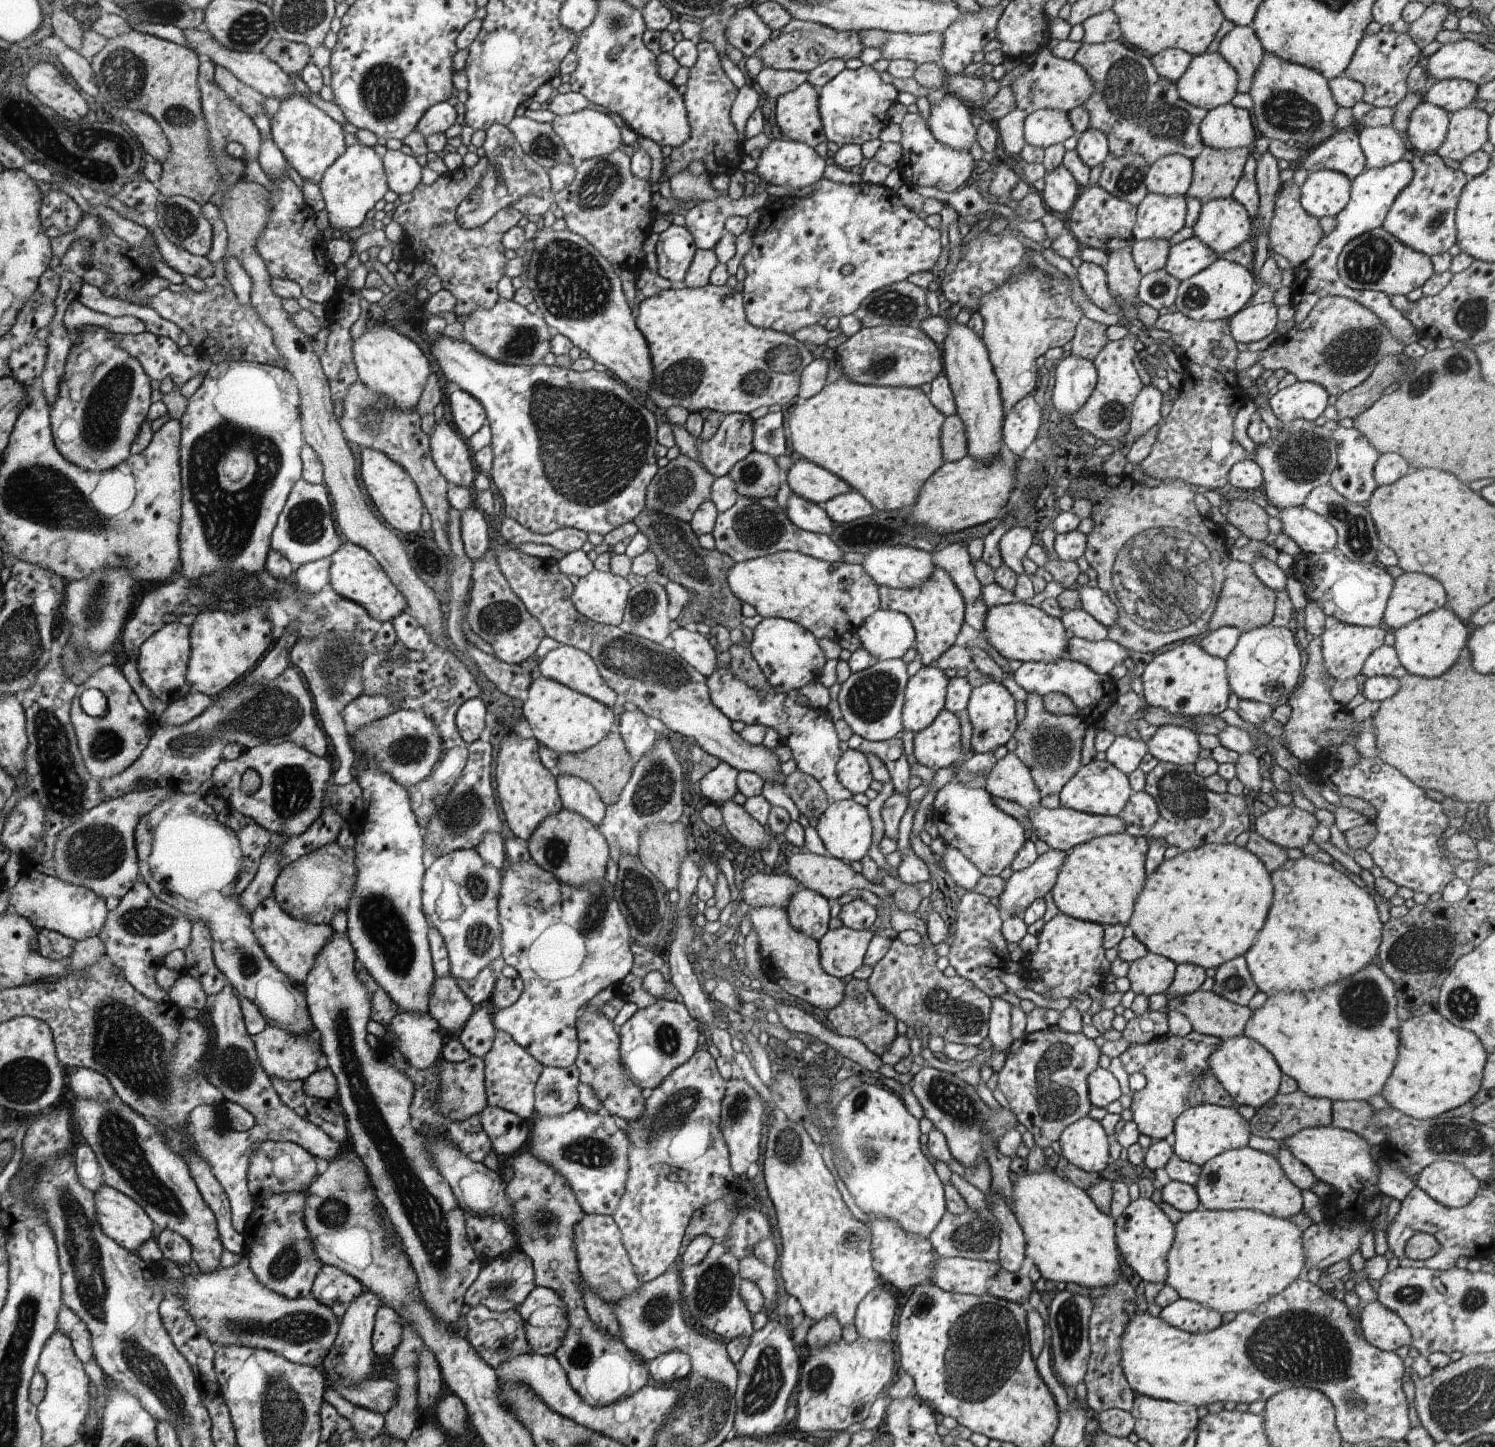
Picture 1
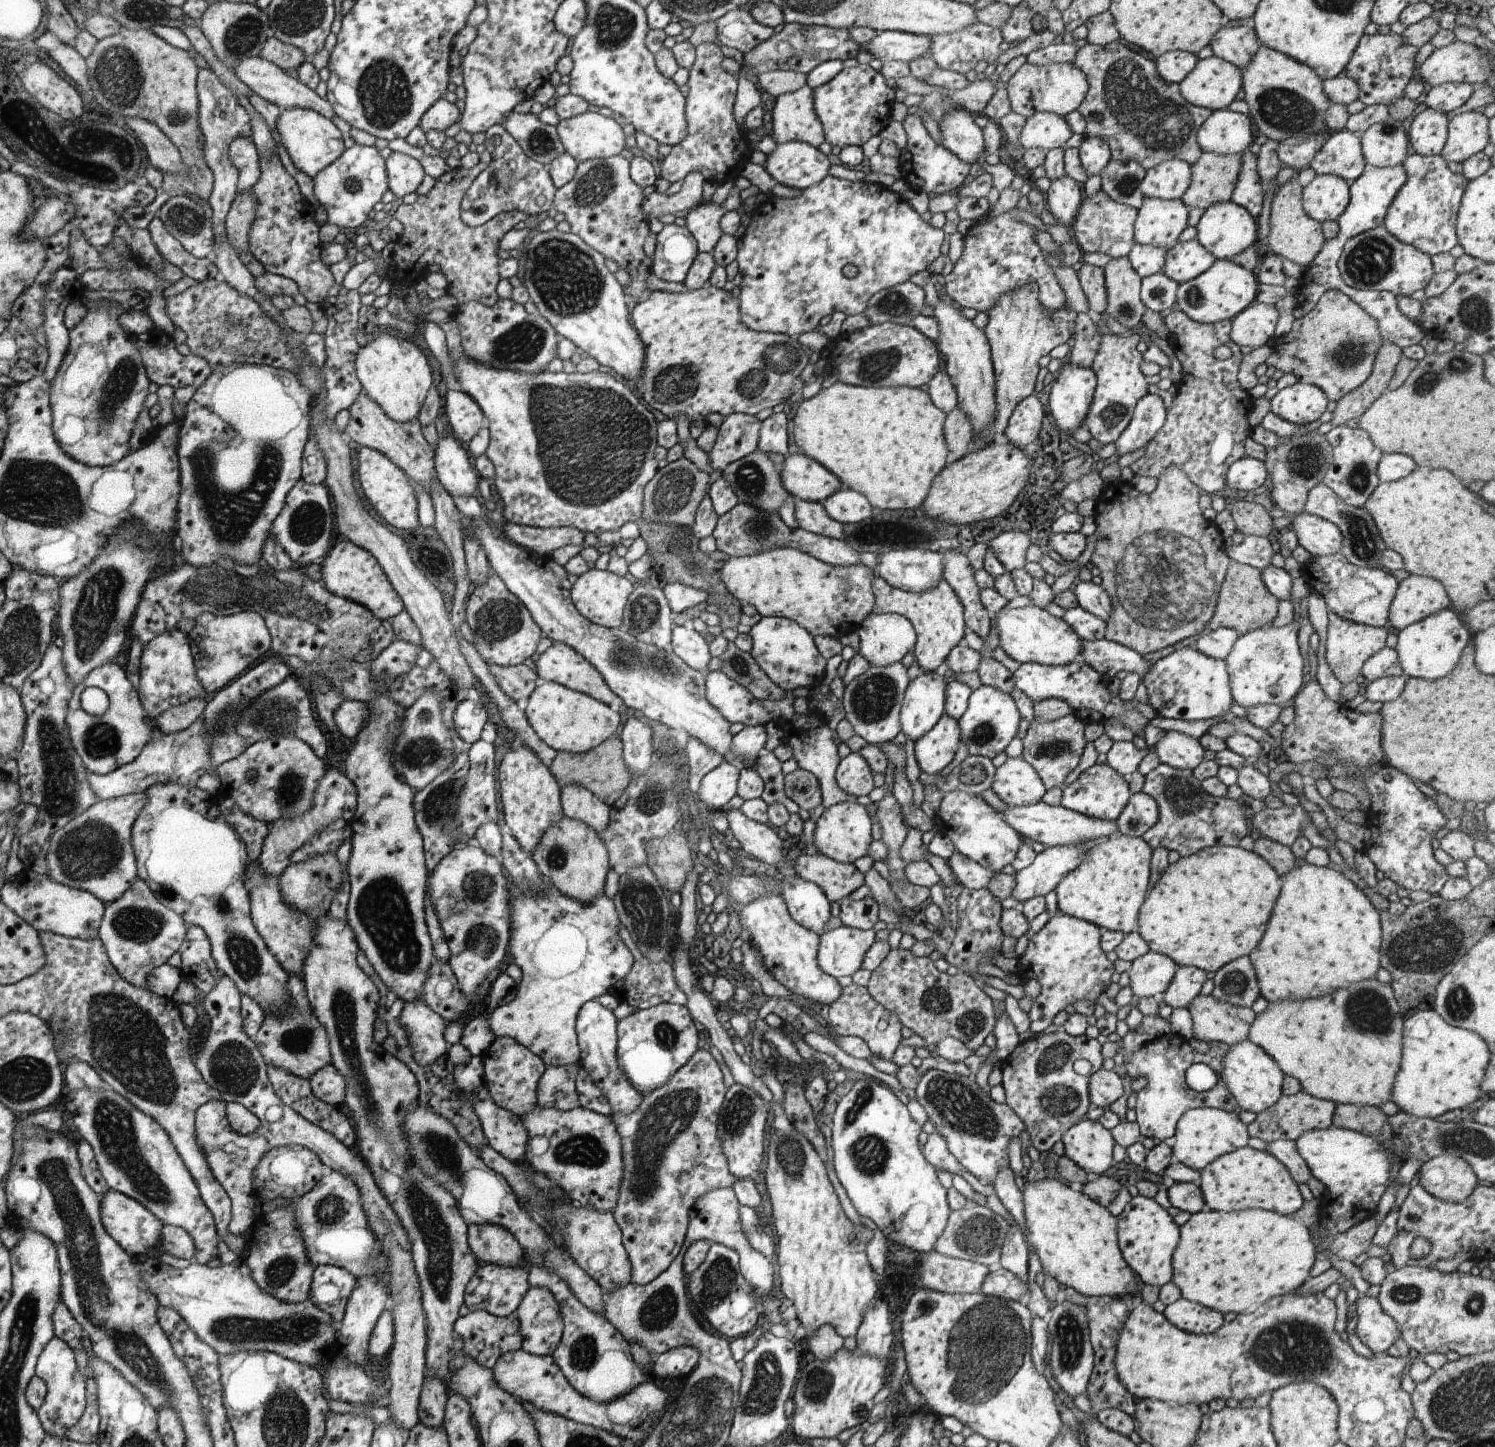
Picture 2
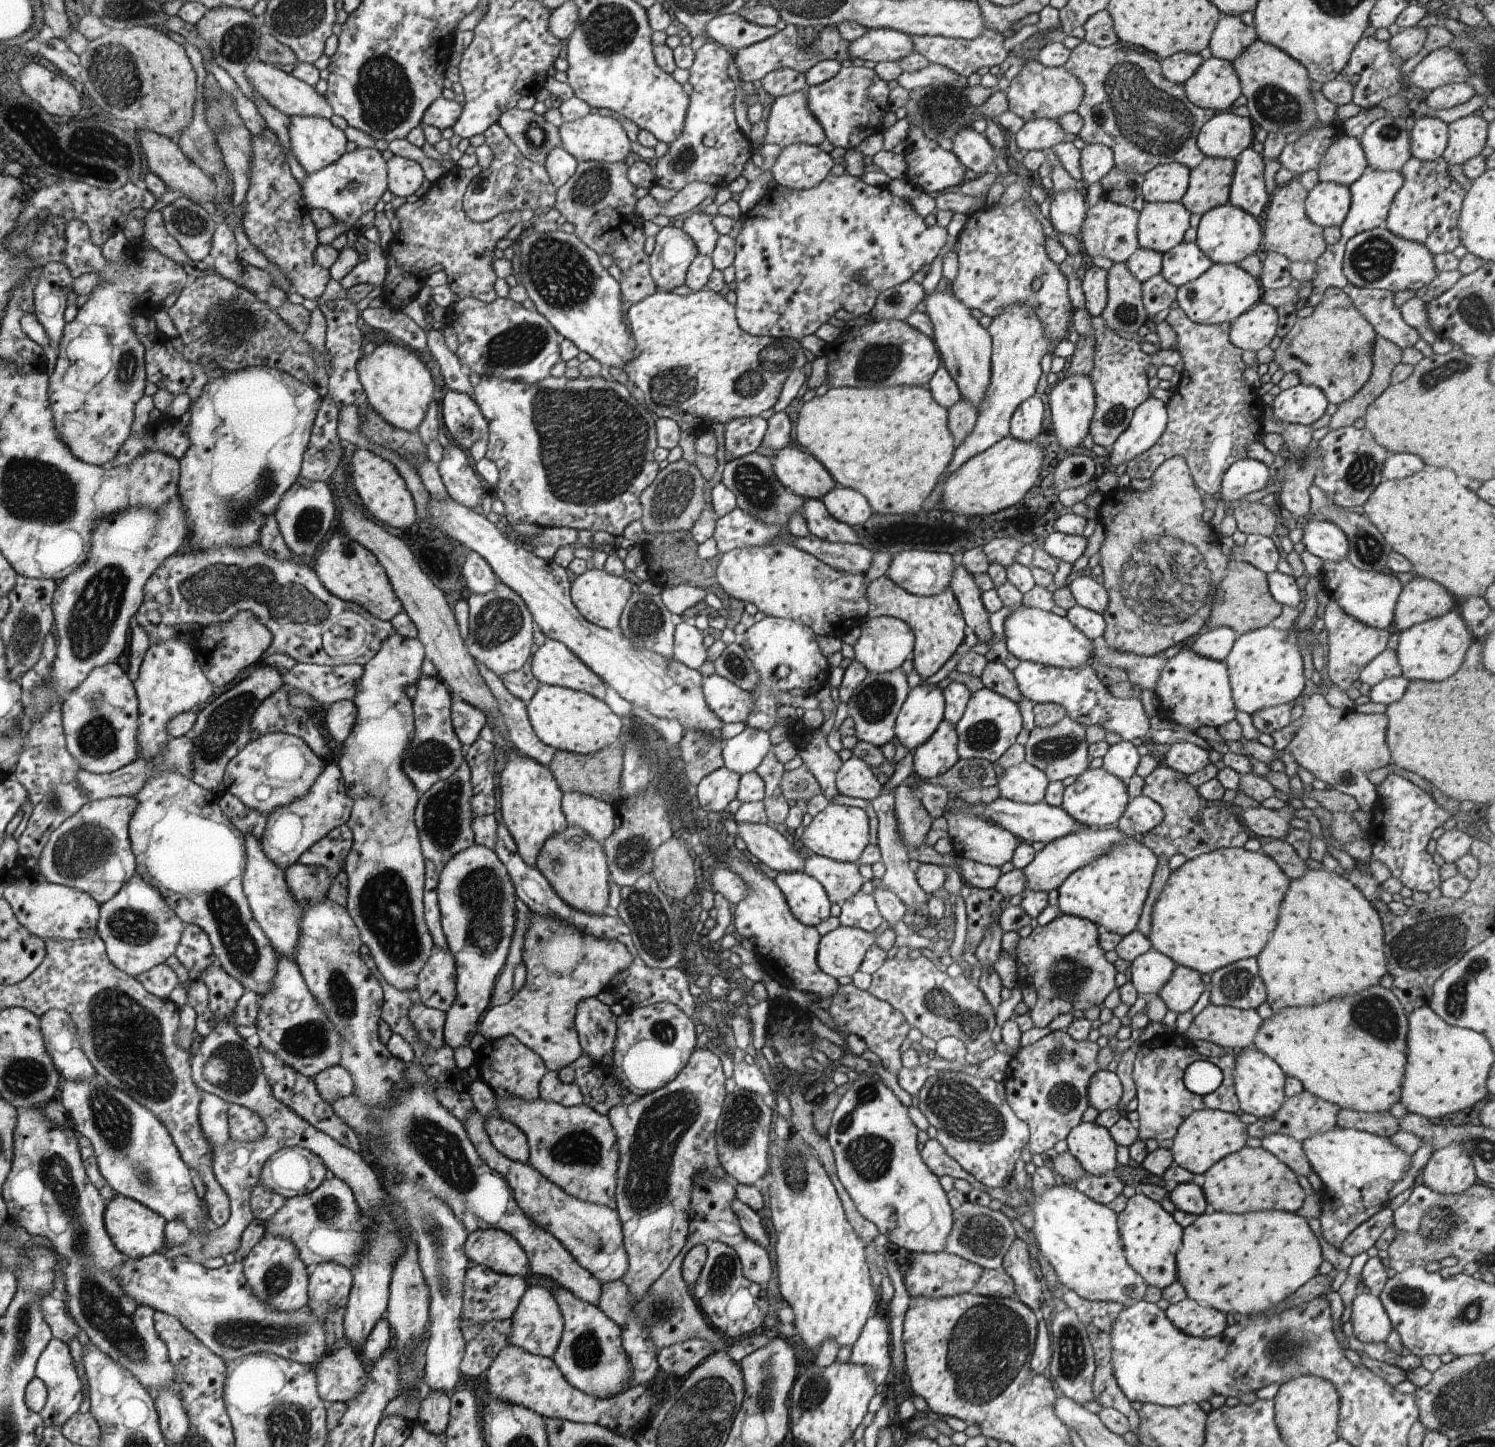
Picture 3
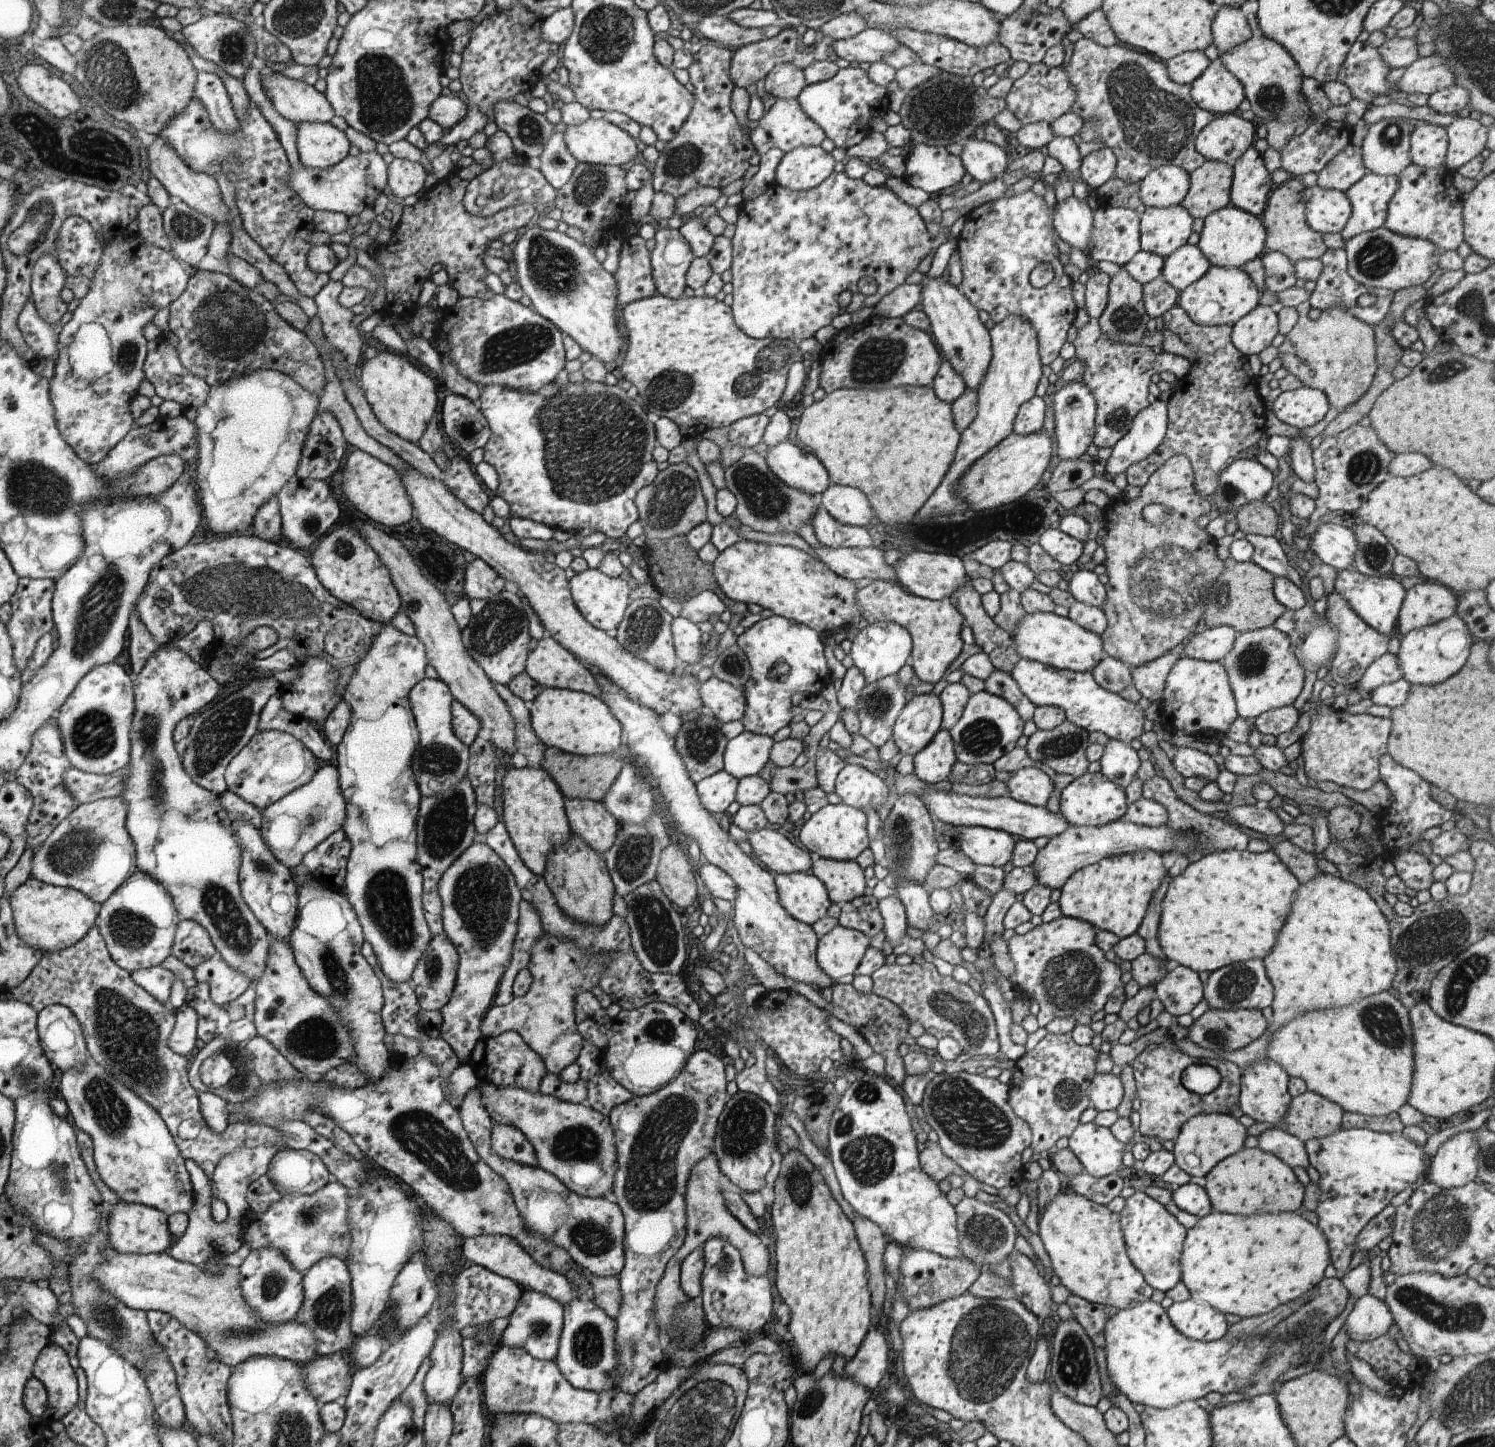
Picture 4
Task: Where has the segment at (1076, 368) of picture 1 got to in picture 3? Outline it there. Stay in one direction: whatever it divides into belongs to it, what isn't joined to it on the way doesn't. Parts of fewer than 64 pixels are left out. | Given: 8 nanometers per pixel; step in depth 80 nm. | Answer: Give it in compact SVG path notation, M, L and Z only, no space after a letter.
M1060 375L1060 382L1056 383L1048 394L1050 414L1052 414L1053 431L1056 433L1060 446L1066 450L1082 445L1083 438L1089 433L1090 423L1095 411L1096 397L1094 385L1089 375Z

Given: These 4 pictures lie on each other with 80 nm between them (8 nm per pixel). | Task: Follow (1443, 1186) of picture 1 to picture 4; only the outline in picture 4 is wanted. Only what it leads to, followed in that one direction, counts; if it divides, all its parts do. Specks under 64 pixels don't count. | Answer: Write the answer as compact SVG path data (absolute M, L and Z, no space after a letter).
M1463 1131L1441 1144L1428 1162L1425 1179L1448 1190L1478 1180L1477 1136L1475 1132Z

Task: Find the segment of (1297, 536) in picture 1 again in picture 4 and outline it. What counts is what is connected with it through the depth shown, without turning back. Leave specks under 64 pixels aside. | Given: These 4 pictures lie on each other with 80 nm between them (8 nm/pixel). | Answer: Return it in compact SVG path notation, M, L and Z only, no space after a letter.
M1321 523L1311 534L1309 548L1321 562L1335 570L1354 568L1357 540L1352 529L1334 523Z

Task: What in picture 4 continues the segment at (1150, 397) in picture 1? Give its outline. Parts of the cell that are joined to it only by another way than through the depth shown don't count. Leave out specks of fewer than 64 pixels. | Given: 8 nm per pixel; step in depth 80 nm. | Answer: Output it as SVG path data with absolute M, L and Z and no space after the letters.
M1152 398L1150 404L1134 417L1130 430L1127 430L1127 433L1113 446L1113 451L1107 459L1106 465L1109 478L1116 478L1119 473L1125 472L1129 466L1135 462L1140 462L1150 453L1153 453L1166 436L1168 419L1167 402Z

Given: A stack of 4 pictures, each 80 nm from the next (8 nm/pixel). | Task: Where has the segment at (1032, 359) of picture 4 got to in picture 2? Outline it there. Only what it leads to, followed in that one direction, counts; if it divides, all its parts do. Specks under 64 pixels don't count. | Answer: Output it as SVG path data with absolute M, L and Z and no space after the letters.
M1030 282L1018 290L1002 294L996 304L987 311L988 324L983 328L991 349L991 360L995 375L996 414L994 422L986 426L982 434L975 434L968 453L973 453L992 445L996 434L1004 434L1010 416L1022 400L1035 394L1035 386L1040 371L1039 360L1050 354L1054 348L1065 344L1075 332L1077 313L1067 305L1060 312L1048 314L1048 310L1038 302L1039 285Z

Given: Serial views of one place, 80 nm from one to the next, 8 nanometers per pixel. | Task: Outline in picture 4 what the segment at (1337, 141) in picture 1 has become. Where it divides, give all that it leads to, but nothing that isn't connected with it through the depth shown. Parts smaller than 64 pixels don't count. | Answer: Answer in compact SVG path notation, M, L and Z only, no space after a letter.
M1350 142L1319 172L1317 185L1325 189L1347 190L1368 172L1361 147Z

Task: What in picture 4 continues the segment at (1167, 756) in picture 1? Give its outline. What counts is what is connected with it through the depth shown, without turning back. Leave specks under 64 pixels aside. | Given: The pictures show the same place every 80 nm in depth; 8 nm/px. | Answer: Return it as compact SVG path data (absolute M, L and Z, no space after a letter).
M1177 747L1171 751L1170 759L1174 768L1188 778L1201 776L1210 781L1216 781L1220 768L1209 754L1192 747Z

